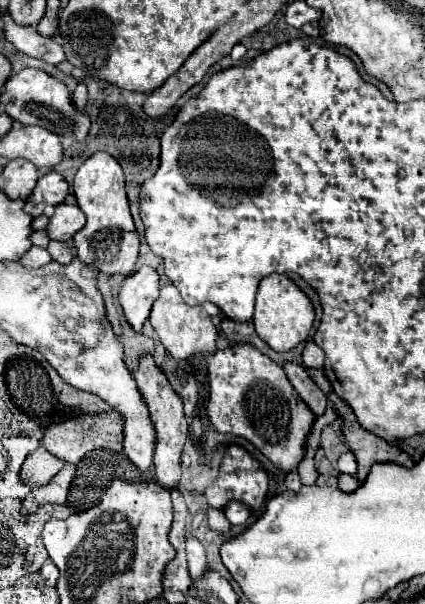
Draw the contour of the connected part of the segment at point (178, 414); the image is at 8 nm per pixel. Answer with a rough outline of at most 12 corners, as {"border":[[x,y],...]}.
{"border":[[152,355],[134,375],[156,429],[154,473],[180,477],[182,399]]}

